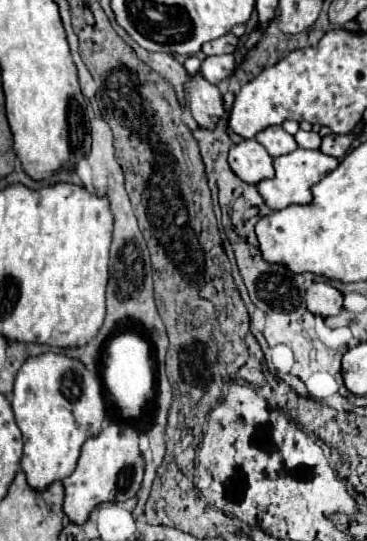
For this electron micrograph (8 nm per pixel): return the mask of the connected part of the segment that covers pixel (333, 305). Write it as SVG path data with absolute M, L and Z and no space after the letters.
M314 282L306 290L306 304L316 316L336 316L342 310L342 294L326 282Z

